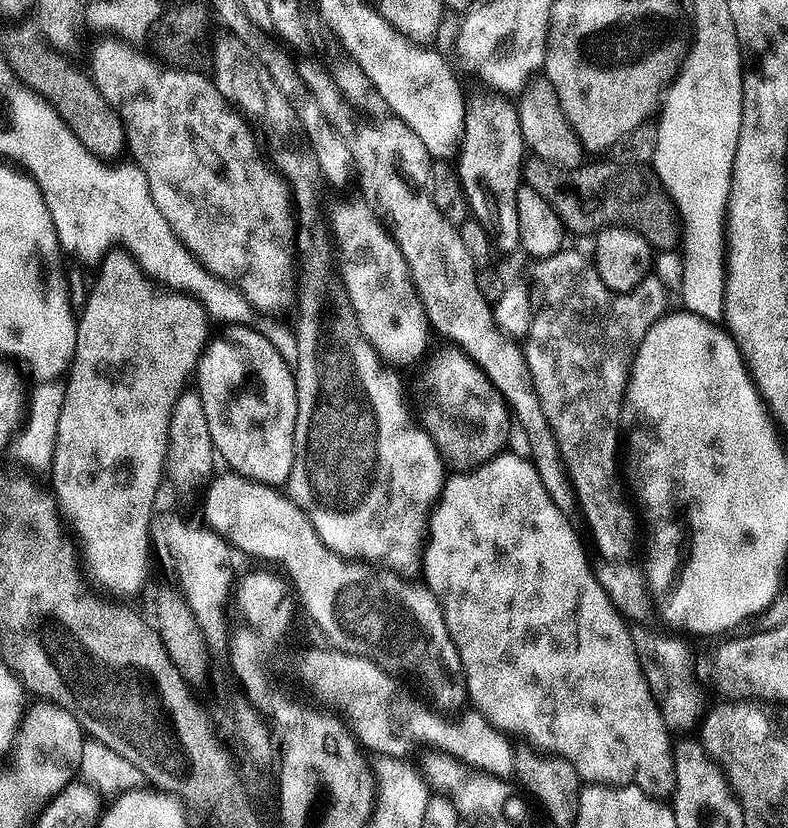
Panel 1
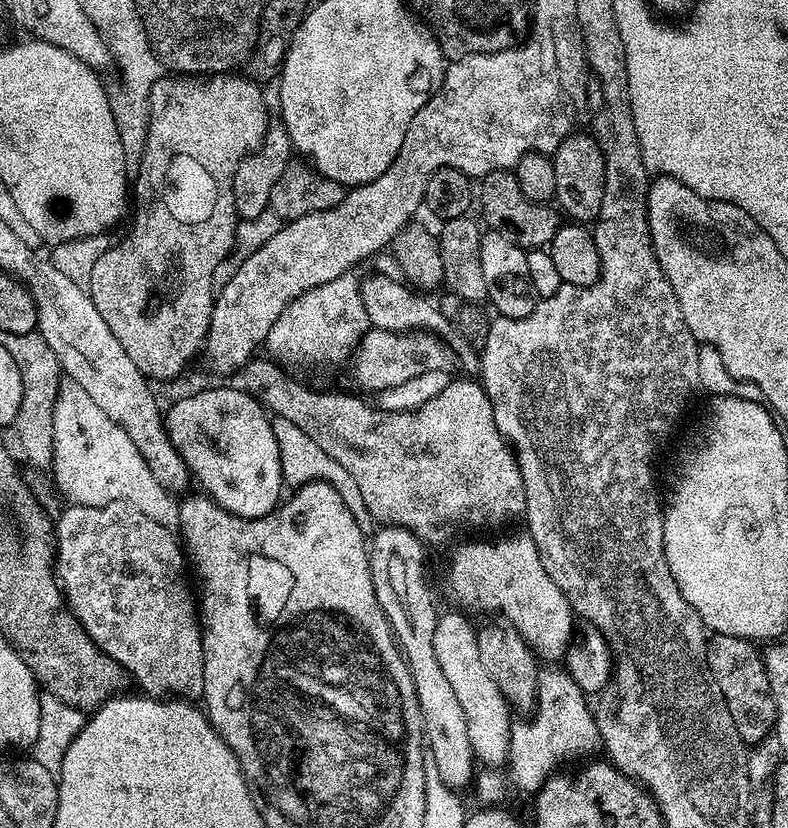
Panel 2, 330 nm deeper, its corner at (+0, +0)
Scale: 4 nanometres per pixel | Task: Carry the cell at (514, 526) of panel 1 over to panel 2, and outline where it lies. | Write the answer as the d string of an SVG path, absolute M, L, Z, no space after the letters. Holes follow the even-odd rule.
M504 536L500 541L472 540L469 544L460 544L452 552L452 561L448 564L448 588L452 596L461 604L459 607L473 608L476 612L501 612L503 619L522 634L525 642L532 647L537 657L544 662L556 662L568 651L568 645L574 639L572 620L574 613L566 594L558 590L558 582L546 574L542 566L542 558L538 554L538 546L534 546L532 537Z

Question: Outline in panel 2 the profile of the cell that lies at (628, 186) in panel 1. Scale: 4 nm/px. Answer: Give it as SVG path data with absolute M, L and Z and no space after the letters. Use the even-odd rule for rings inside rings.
M497 170L483 177L478 188L478 204L484 207L484 216L488 219L489 229L509 236L519 248L531 250L544 248L552 243L557 228L562 223L562 216L555 207L548 204L536 204L522 190L516 181L516 173L512 170Z

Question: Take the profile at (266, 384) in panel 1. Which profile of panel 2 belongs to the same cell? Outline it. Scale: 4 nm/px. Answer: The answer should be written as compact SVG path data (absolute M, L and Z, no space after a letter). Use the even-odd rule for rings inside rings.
M243 387L204 388L193 396L184 396L172 409L167 409L164 426L168 437L178 450L182 462L186 462L191 479L201 484L211 496L230 514L247 520L270 514L281 503L280 488L285 487L282 478L282 462L278 454L278 438L274 438L273 417L263 404L255 400Z

